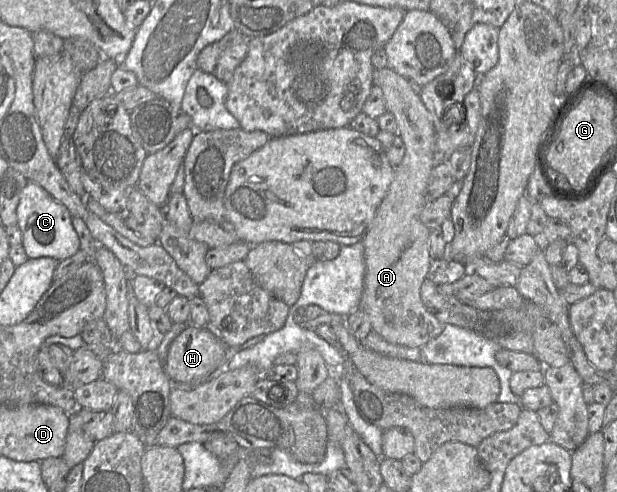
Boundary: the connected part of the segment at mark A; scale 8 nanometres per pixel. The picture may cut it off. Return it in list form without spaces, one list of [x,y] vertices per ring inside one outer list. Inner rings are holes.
[[[389,67],[375,69],[373,84],[382,89],[386,109],[395,117],[405,154],[395,168],[393,181],[377,209],[369,232],[362,239],[366,270],[358,308],[368,315],[372,331],[388,342],[421,348],[439,336],[445,327],[426,309],[420,295],[432,261],[429,253],[431,230],[421,222],[420,213],[427,204],[428,181],[438,162],[435,129],[430,113],[406,77]]]

